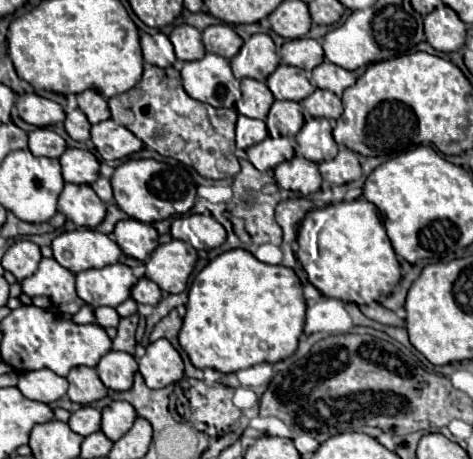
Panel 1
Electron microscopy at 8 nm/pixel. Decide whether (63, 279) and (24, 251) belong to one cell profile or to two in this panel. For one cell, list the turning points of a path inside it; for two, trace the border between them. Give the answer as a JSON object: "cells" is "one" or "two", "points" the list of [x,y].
{"cells":"two","points":[[21,283],[21,280],[29,278],[29,276],[32,276],[38,270],[42,258]]}

